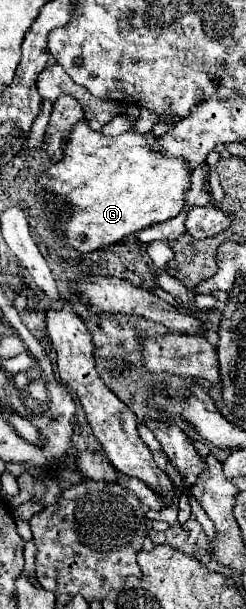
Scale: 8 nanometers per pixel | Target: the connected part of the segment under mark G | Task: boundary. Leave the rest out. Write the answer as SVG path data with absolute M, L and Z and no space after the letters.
M85 119L75 125L75 131L71 131L71 139L65 147L65 157L39 177L39 189L61 195L63 205L69 203L69 215L55 225L55 229L65 233L67 245L83 253L95 251L181 213L185 207L185 193L191 189L191 171L185 159L165 157L161 151L155 151L155 143L159 143L159 137L153 133L137 133L131 129L127 133L109 137L101 131L93 131Z

